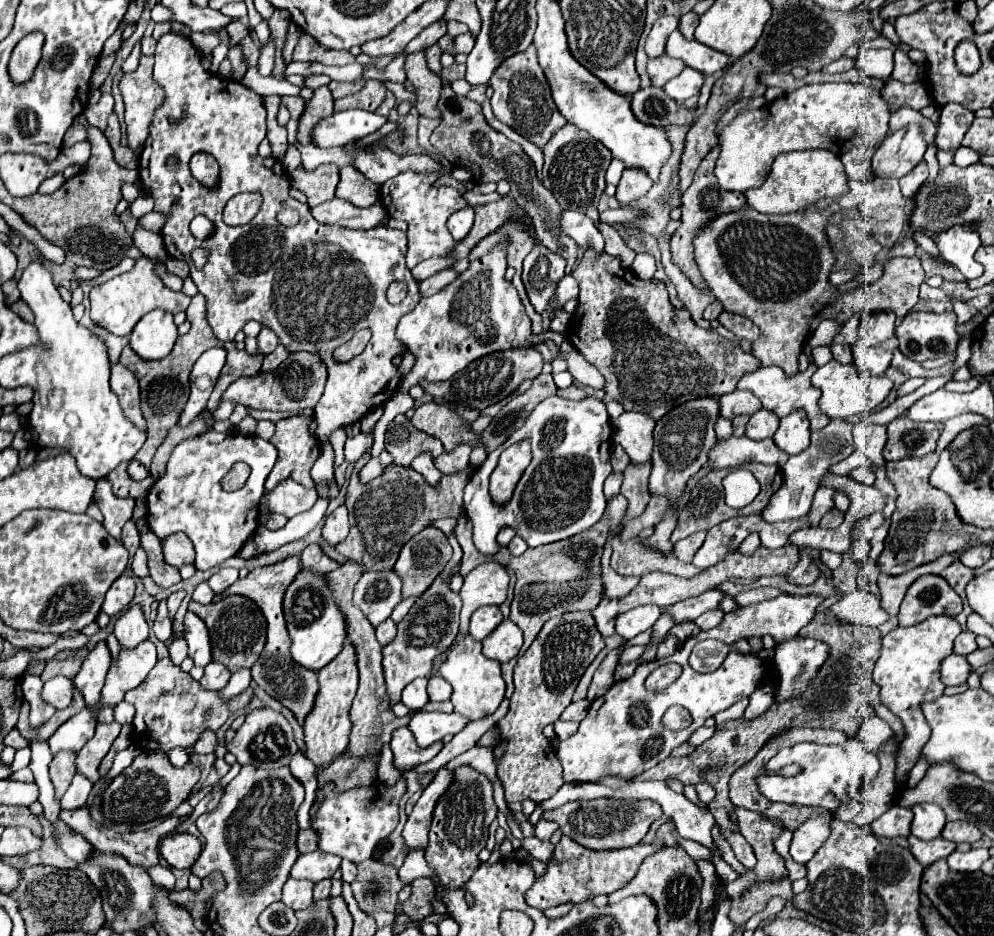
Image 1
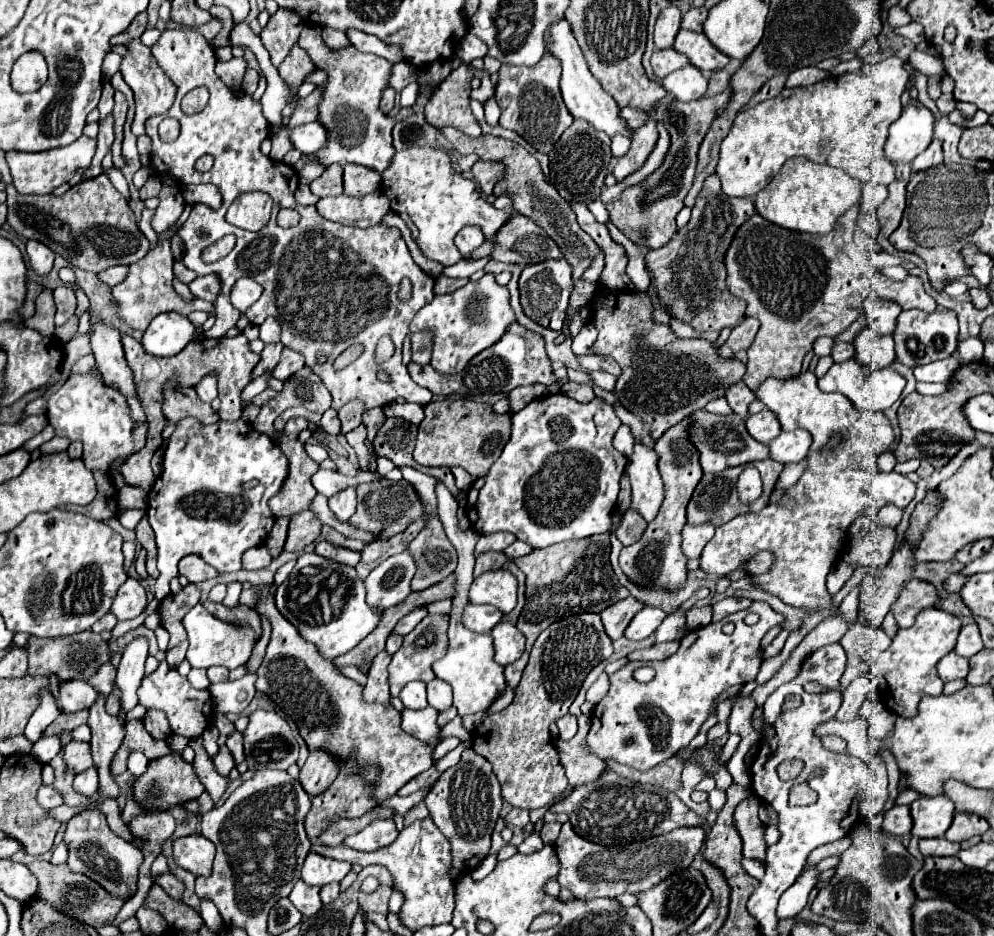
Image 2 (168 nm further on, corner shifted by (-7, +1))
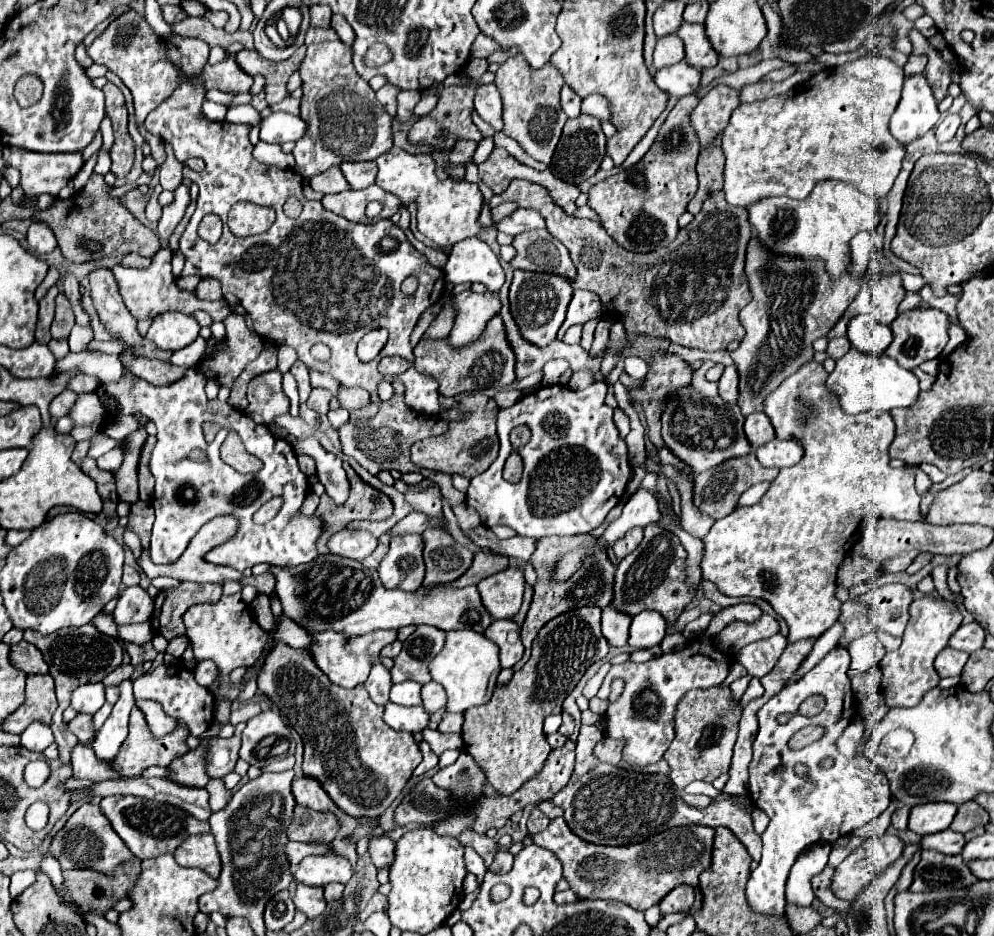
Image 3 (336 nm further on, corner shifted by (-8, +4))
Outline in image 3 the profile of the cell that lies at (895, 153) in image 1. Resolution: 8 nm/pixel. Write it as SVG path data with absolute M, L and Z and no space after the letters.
M923 73L905 77L901 101L891 117L889 131L903 145L923 137L939 121L937 101Z

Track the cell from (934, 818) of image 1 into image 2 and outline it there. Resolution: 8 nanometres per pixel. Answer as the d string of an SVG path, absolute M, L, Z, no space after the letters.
M946 796L918 798L910 804L914 828L912 836L916 838L942 838L954 818L954 804Z

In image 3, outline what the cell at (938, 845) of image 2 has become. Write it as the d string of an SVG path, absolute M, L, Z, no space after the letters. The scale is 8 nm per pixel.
M945 829L933 835L925 835L921 841L923 849L935 849L943 855L959 855L965 847L965 839L961 833L955 833L953 829Z

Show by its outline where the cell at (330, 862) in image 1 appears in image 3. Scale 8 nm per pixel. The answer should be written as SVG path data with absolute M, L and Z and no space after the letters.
M333 853L305 857L295 871L295 879L299 883L315 885L315 887L321 887L333 881L347 883L351 875L353 875L351 863L345 857L337 857Z

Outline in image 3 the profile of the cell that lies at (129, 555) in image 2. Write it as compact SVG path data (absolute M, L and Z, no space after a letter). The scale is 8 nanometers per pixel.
M125 565L123 568L122 583L126 587L139 585L140 573L135 568Z

